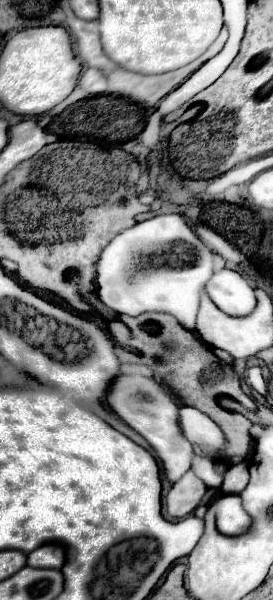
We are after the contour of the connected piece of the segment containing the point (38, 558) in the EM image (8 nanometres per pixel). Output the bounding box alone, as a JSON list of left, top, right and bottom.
[27,545,65,569]

